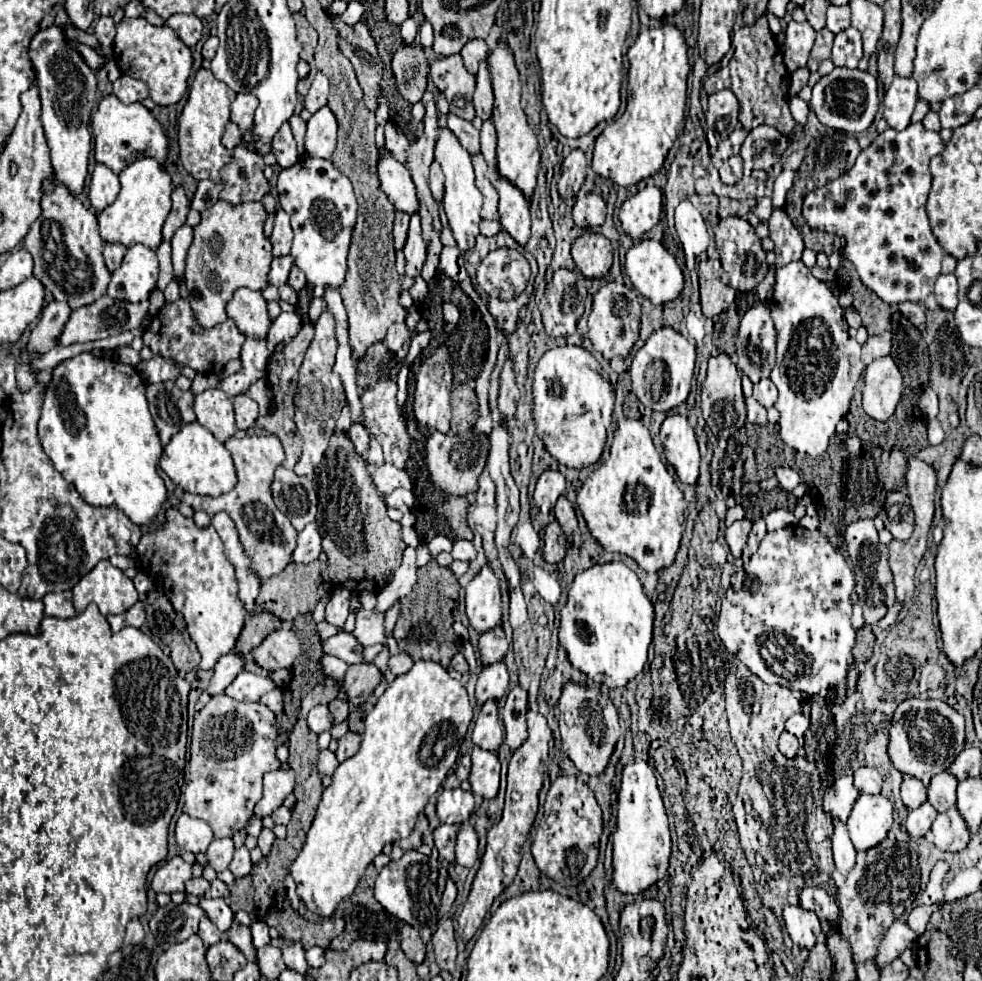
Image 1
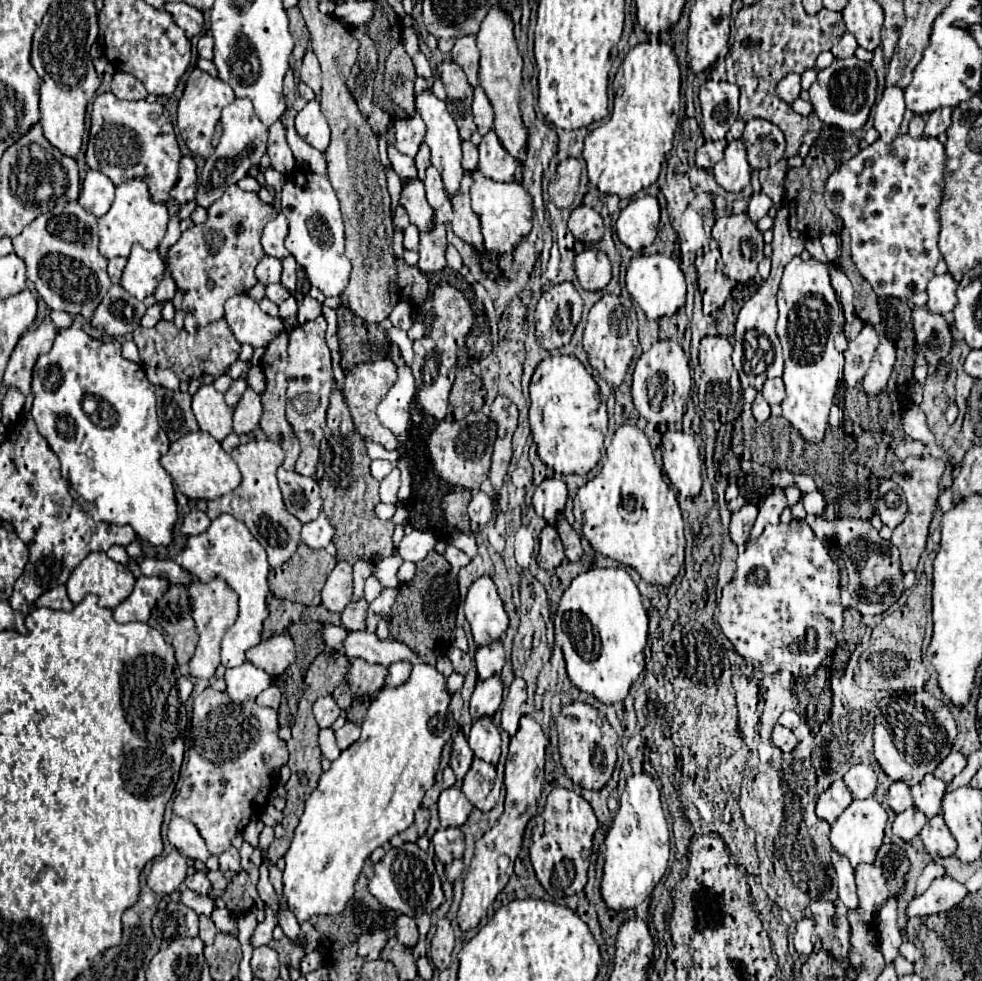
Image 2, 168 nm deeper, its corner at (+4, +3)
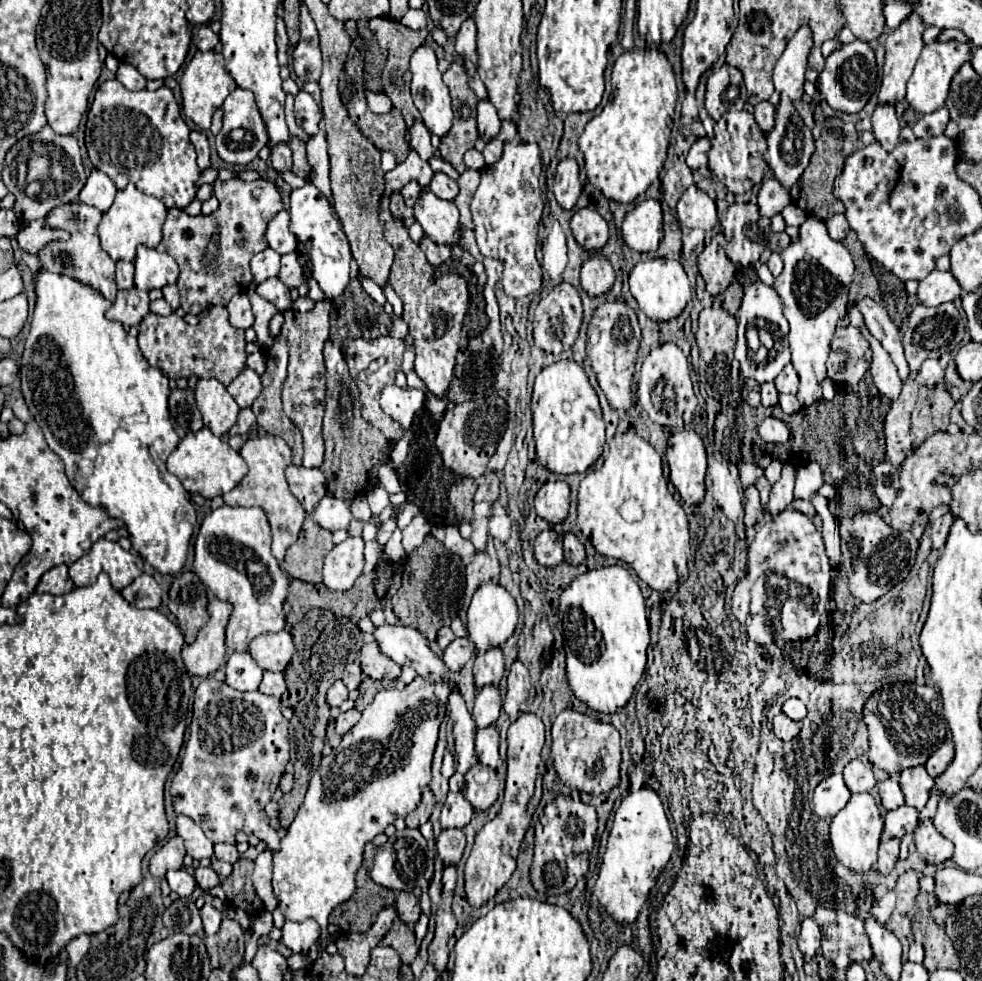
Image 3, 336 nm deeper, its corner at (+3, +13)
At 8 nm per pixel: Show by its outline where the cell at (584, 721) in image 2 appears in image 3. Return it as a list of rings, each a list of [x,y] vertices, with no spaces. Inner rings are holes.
[[[562,710],[552,724],[550,758],[562,784],[586,792],[606,794],[620,784],[620,734],[612,724],[594,722],[586,714]]]

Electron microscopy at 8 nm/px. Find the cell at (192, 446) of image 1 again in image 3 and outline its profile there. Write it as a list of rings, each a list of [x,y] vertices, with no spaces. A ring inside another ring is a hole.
[[[202,428],[196,434],[190,432],[168,456],[166,464],[168,472],[174,474],[190,494],[200,494],[204,498],[214,498],[230,492],[248,472],[244,458],[234,452],[224,438],[216,438],[208,428]]]

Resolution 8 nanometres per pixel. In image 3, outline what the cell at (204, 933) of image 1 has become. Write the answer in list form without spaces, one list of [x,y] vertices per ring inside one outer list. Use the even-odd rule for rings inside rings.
[[[204,904],[200,914],[202,914],[202,922],[204,922],[206,934],[216,934],[218,928],[220,928],[220,922],[222,922],[222,912],[212,908],[210,904]]]

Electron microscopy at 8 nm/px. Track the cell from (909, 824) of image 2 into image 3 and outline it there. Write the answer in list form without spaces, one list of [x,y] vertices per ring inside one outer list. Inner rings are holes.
[[[904,804],[904,806],[900,806],[900,808],[886,814],[882,836],[886,836],[886,838],[902,838],[904,834],[914,832],[916,826],[918,826],[918,810],[908,808]]]

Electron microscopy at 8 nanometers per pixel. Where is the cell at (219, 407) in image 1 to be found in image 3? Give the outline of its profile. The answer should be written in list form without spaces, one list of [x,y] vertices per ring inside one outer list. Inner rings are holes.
[[[216,378],[198,380],[196,404],[202,412],[204,426],[210,428],[214,436],[224,436],[236,424],[240,406]]]

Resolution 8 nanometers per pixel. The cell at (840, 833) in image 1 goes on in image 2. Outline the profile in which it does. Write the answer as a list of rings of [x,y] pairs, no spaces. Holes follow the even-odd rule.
[[[833,852],[831,860],[833,860],[833,866],[835,866],[837,876],[839,876],[839,898],[843,900],[843,904],[847,908],[857,906],[857,898],[855,898],[855,872],[853,872],[851,862],[847,860],[847,856],[843,856],[839,852]]]

